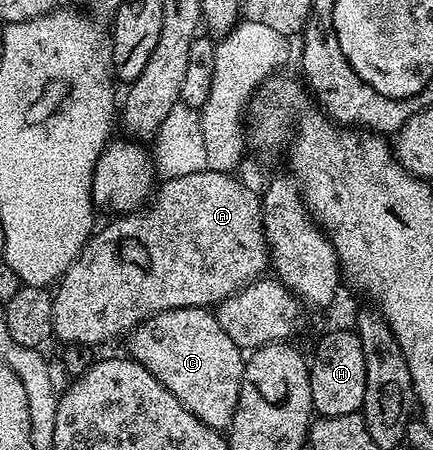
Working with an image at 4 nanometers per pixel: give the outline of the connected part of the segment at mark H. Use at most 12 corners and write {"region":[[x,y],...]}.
{"region":[[354,330],[327,332],[310,353],[320,417],[365,402],[365,350]]}

